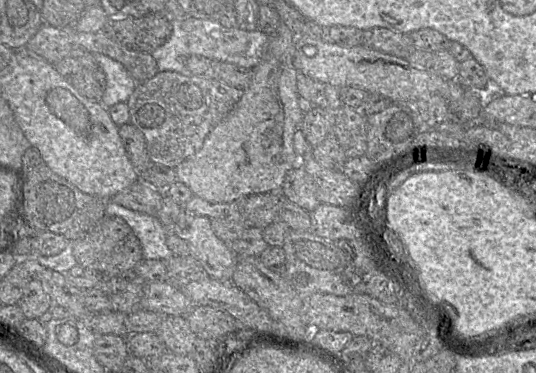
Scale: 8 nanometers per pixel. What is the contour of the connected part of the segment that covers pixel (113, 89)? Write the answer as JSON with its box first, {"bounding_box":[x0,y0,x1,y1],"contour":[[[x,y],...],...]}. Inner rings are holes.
{"bounding_box":[93,53,137,108],"contour":[[[93,53],[93,56],[106,78],[101,104],[109,108],[120,102],[127,103],[137,82],[120,62],[101,53]]]}

